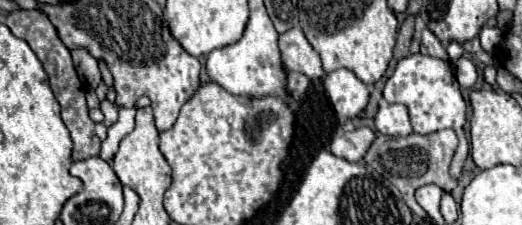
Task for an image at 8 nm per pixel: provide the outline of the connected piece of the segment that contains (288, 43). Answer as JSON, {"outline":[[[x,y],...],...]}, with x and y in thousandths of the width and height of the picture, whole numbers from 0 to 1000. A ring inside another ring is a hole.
{"outline":[[[563,120],[559,138],[548,138],[536,156],[536,227],[540,227],[540,271],[548,307],[582,324],[594,351],[621,342],[613,244],[598,218],[598,200],[590,191],[575,120]]]}

